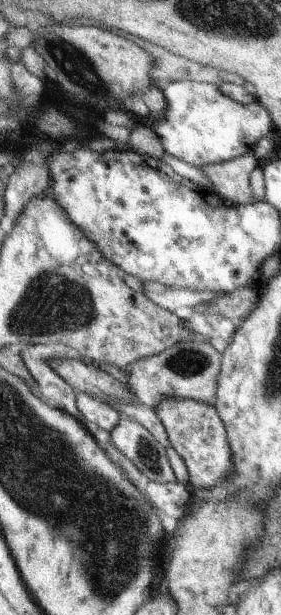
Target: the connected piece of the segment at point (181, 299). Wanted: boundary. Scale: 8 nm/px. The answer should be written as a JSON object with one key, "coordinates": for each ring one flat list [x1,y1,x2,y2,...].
{"coordinates":[[143,281,142,286,143,289,140,292,142,295,161,309,166,309,170,313,174,313,174,310,180,307,196,309,211,298,219,297,221,294,226,293,177,289,152,281]]}

